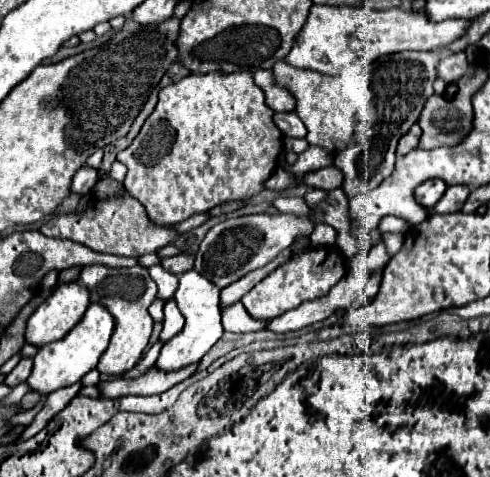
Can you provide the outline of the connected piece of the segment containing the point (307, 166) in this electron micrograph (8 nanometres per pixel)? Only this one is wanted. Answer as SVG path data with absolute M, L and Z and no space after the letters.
M308 146L308 150L298 156L298 162L294 166L286 166L286 168L292 170L296 176L302 176L306 172L312 172L312 170L318 170L318 168L326 168L332 162L334 162L334 156L330 156L330 152L324 152L318 146Z

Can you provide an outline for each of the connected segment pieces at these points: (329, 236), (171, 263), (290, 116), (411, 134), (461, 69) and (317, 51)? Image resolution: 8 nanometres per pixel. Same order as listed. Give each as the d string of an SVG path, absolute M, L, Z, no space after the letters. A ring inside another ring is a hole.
M314 226L314 232L310 234L312 246L330 246L334 244L336 230L332 226Z
M178 254L178 256L172 256L172 258L162 258L162 268L172 272L172 274L182 274L186 270L192 268L192 256L186 256L186 254Z
M296 112L274 114L274 122L282 130L284 136L292 136L292 138L304 138L306 136L306 126L302 124L302 120L298 118Z
M414 124L414 126L400 138L400 142L398 142L398 156L404 156L404 154L408 154L410 150L414 150L414 148L418 146L418 142L420 142L420 136L422 136L422 130L420 130L418 124Z
M464 52L448 54L448 56L444 56L444 58L438 62L438 66L436 66L438 76L440 76L446 84L458 82L458 80L464 76L466 68L468 68L468 60L466 60L466 54L464 54Z
M320 6L310 8L304 28L298 32L286 62L298 68L310 68L322 74L342 74L348 66L368 66L378 56L404 50L440 50L466 34L474 20L432 22L426 12L406 8L372 10L368 6Z

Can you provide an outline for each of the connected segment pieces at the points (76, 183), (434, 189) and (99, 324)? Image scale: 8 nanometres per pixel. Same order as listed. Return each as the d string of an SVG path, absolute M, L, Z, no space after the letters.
M82 166L82 168L74 174L74 180L72 180L72 192L88 194L96 182L98 182L98 168Z
M426 180L424 184L420 184L416 190L414 190L414 198L420 206L424 208L432 208L440 198L442 194L446 192L446 182L442 180Z
M98 302L90 304L82 320L78 322L78 326L74 326L74 330L64 340L60 338L58 342L50 342L38 350L38 354L34 356L32 374L28 378L30 390L38 390L40 394L50 394L58 388L76 384L86 372L96 368L100 354L108 348L108 340L112 338L114 326L116 326L116 320L106 310L106 306Z

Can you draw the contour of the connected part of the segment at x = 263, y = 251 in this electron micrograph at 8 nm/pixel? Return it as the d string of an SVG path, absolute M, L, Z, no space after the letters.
M250 214L240 218L230 218L222 224L216 224L206 238L202 240L196 258L194 270L200 272L204 278L214 282L220 290L230 286L232 282L240 280L252 270L258 270L272 262L280 252L290 248L296 236L308 236L312 230L306 218L296 218L292 214Z

